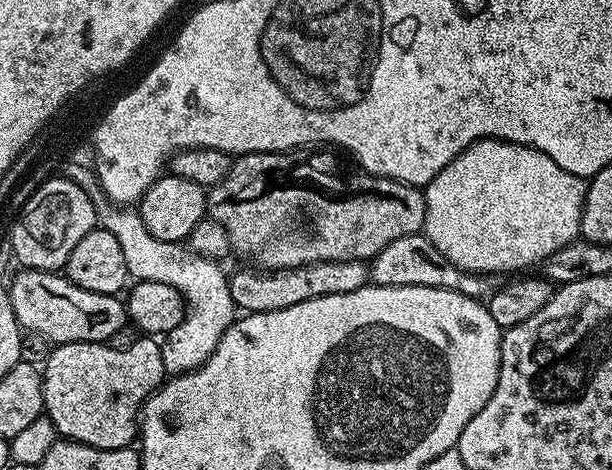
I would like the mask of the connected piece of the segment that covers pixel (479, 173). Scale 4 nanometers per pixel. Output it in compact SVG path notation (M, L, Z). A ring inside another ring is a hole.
M476 140L469 148L462 150L462 154L454 157L445 168L438 170L436 177L423 189L426 214L424 215L422 234L436 247L438 254L446 254L446 258L450 258L450 262L454 262L454 266L458 266L463 272L477 272L487 276L505 274L504 272L520 274L525 271L523 268L528 268L531 264L543 265L545 258L554 254L554 250L562 250L562 246L566 246L580 236L585 191L585 177L575 176L562 170L562 166L558 166L558 162L554 162L554 158L542 154L542 150L534 150L530 146L522 146L505 140Z

